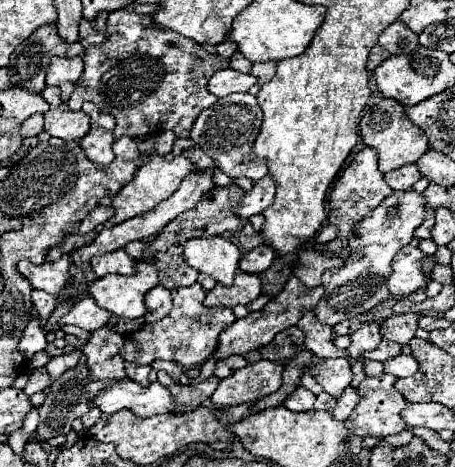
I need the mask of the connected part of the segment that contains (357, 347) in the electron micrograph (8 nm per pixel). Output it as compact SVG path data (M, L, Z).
M369 323L369 325L363 325L359 331L355 331L351 335L351 345L347 349L349 357L355 361L351 363L351 371L353 371L353 381L351 381L351 387L357 387L361 383L361 379L365 377L365 371L363 371L363 355L365 351L373 351L381 341L381 335L379 335L379 323Z

